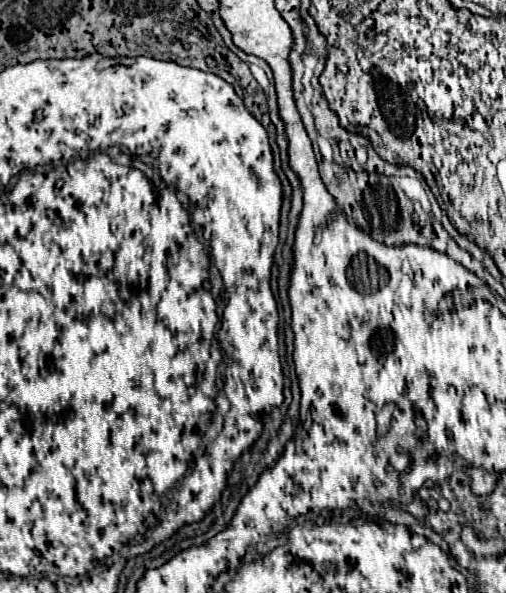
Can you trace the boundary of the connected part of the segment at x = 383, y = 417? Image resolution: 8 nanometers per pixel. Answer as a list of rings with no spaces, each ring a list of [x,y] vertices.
[[[393,405],[385,406],[377,416],[377,435],[380,437],[385,436],[390,428],[392,418]]]

